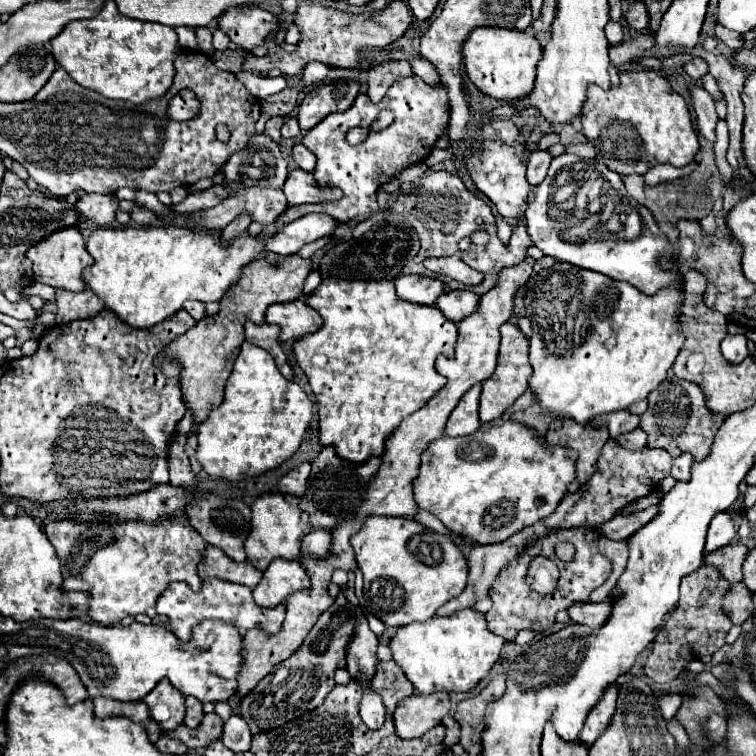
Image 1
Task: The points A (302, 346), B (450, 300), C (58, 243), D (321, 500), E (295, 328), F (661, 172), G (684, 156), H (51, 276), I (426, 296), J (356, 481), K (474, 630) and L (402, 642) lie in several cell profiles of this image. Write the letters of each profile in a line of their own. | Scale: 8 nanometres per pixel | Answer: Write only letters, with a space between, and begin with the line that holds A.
A
B
C H
D J
E
F
G
I
K L

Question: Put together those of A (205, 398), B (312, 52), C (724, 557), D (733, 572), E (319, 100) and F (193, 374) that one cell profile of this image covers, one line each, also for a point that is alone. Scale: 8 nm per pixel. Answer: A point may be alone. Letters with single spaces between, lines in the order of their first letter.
A F
B
C D
E

